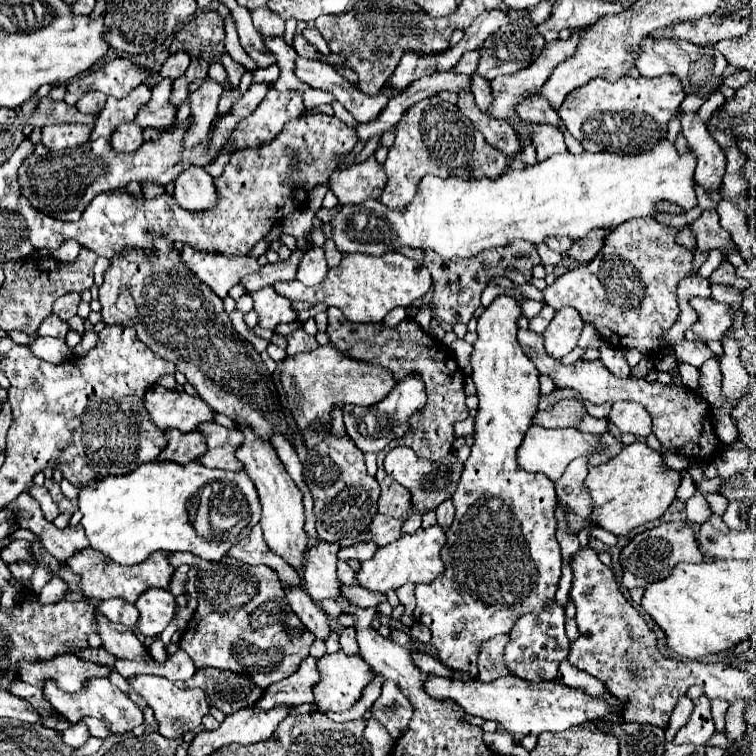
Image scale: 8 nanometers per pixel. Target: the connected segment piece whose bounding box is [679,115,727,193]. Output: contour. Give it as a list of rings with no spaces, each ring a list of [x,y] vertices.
[[[681,115],[683,135],[689,143],[689,147],[695,151],[699,163],[695,169],[695,181],[697,185],[707,193],[719,193],[721,191],[721,179],[725,173],[727,159],[721,151],[721,147],[715,143],[715,139],[705,129],[705,121],[701,121],[697,115]]]

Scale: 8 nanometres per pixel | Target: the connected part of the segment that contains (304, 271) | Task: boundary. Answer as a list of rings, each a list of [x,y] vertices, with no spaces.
[[[313,247],[301,261],[299,265],[299,271],[297,271],[297,279],[305,285],[319,285],[325,275],[327,275],[329,267],[327,267],[327,261],[325,261],[325,253],[321,247]]]

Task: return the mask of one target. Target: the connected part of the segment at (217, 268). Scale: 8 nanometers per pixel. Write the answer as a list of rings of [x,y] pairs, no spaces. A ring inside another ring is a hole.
[[[193,245],[183,247],[181,259],[221,299],[225,299],[229,289],[245,275],[259,271],[257,257],[241,255],[241,259],[229,259],[229,255],[213,255],[209,251],[199,251]]]

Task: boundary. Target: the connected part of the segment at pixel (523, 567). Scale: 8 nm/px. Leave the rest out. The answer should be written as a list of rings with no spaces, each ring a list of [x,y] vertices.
[[[497,297],[479,317],[479,339],[473,345],[473,383],[477,387],[479,409],[475,417],[475,433],[471,455],[465,461],[465,471],[459,479],[459,487],[453,495],[457,509],[455,521],[447,529],[447,543],[441,549],[445,571],[429,585],[417,585],[417,607],[413,611],[415,621],[423,623],[431,631],[431,645],[443,665],[455,671],[465,671],[477,679],[477,653],[485,639],[499,633],[509,633],[513,623],[525,613],[537,613],[547,607],[547,601],[555,597],[561,579],[561,551],[555,539],[555,487],[547,475],[529,473],[517,463],[517,449],[525,431],[533,425],[533,417],[539,405],[539,371],[533,361],[523,353],[517,343],[517,319],[521,317],[519,303],[513,297]]]

